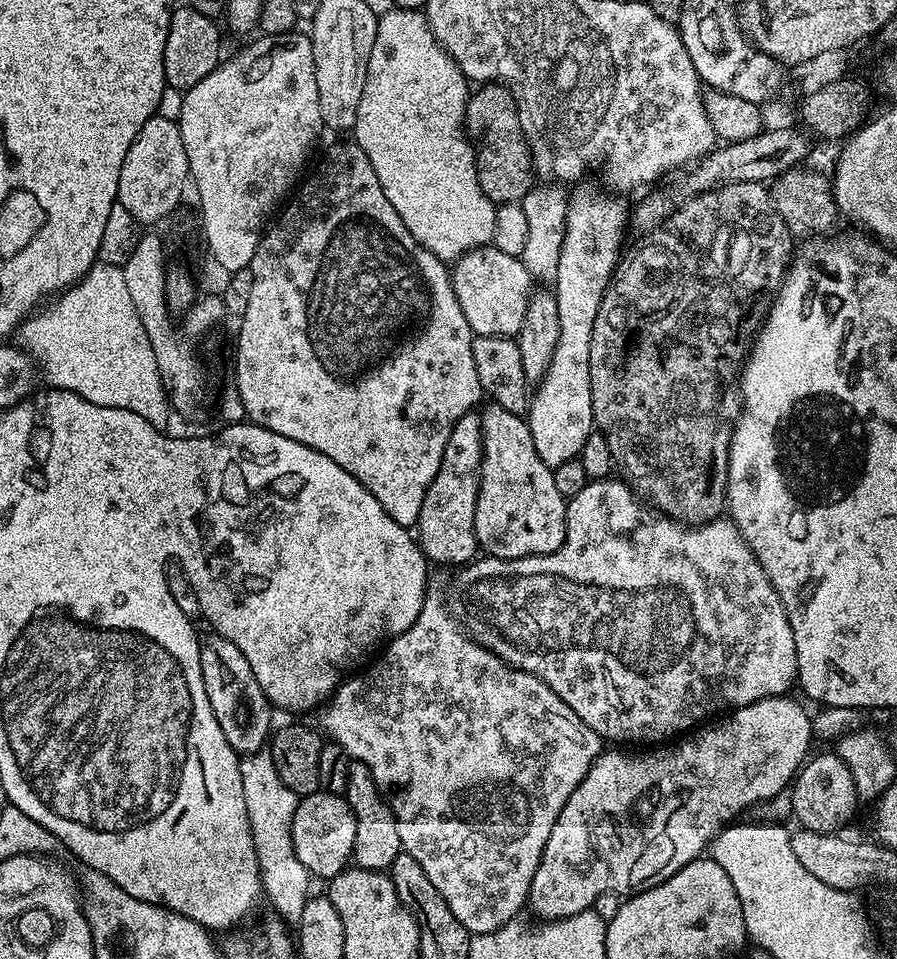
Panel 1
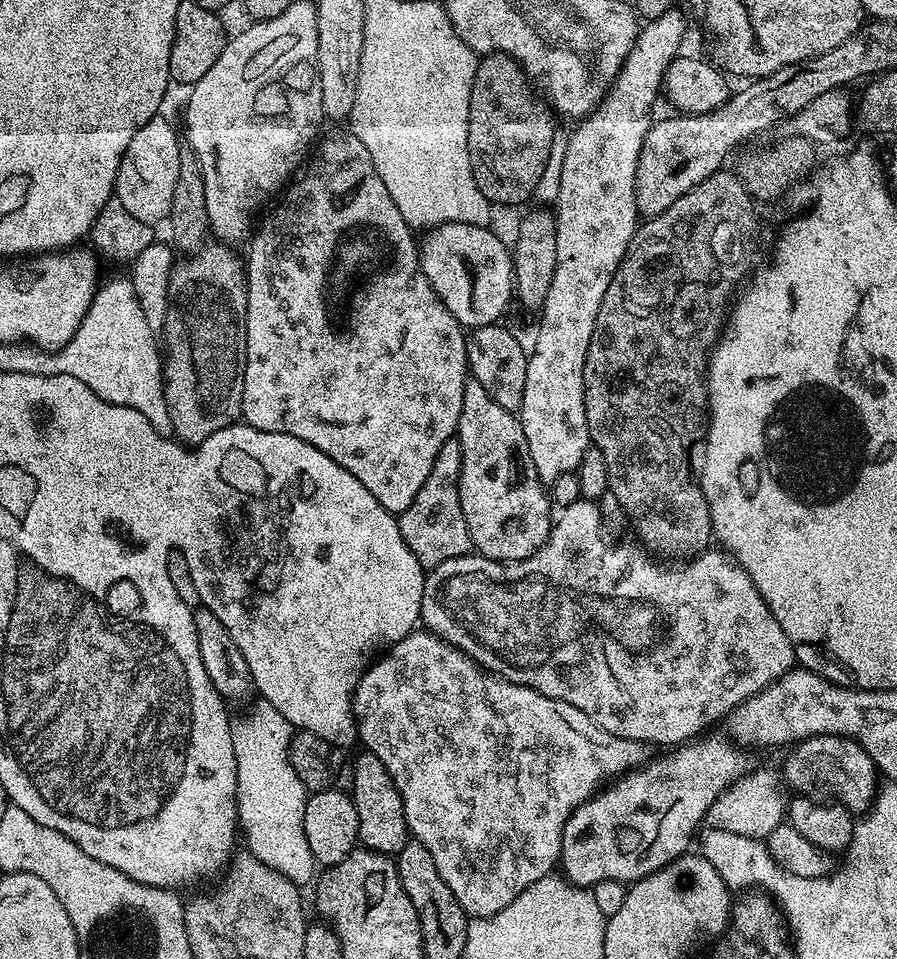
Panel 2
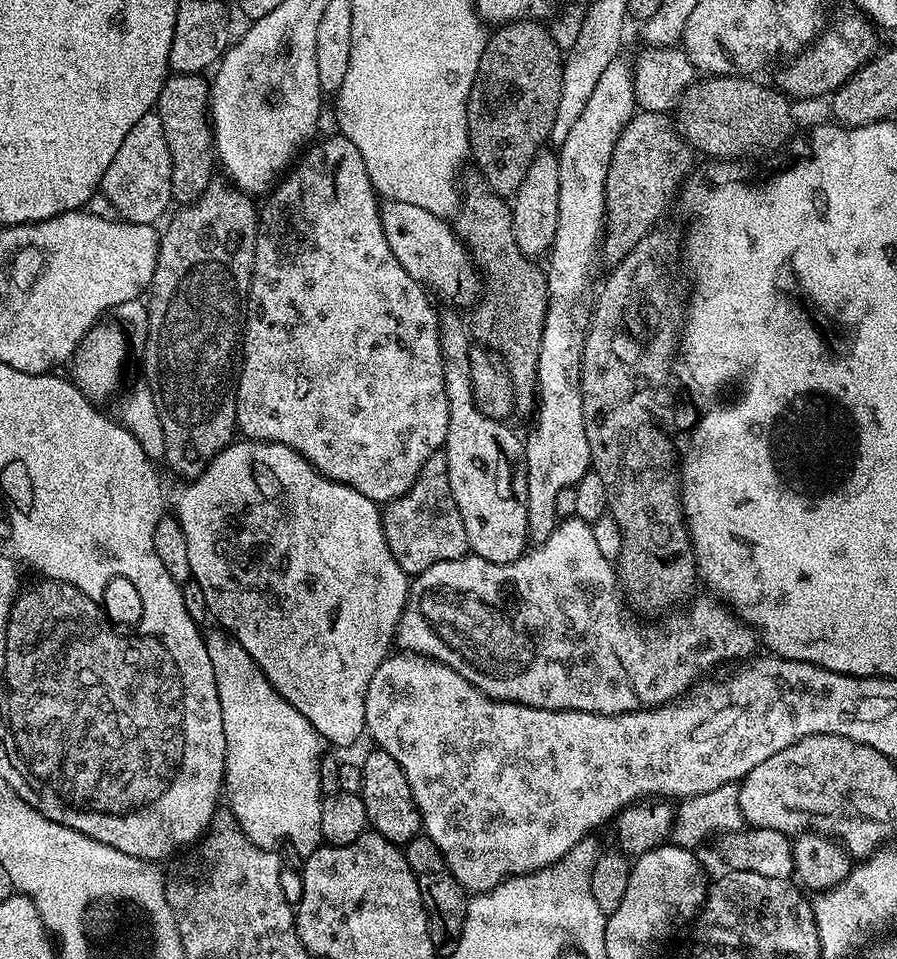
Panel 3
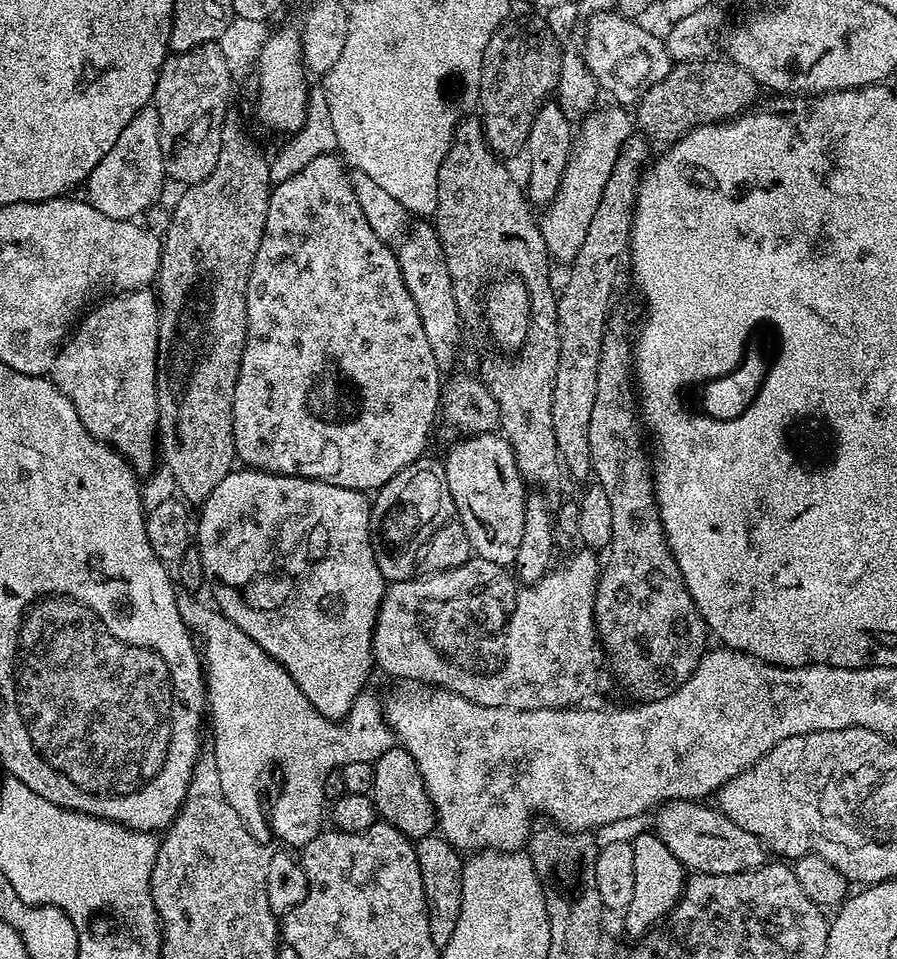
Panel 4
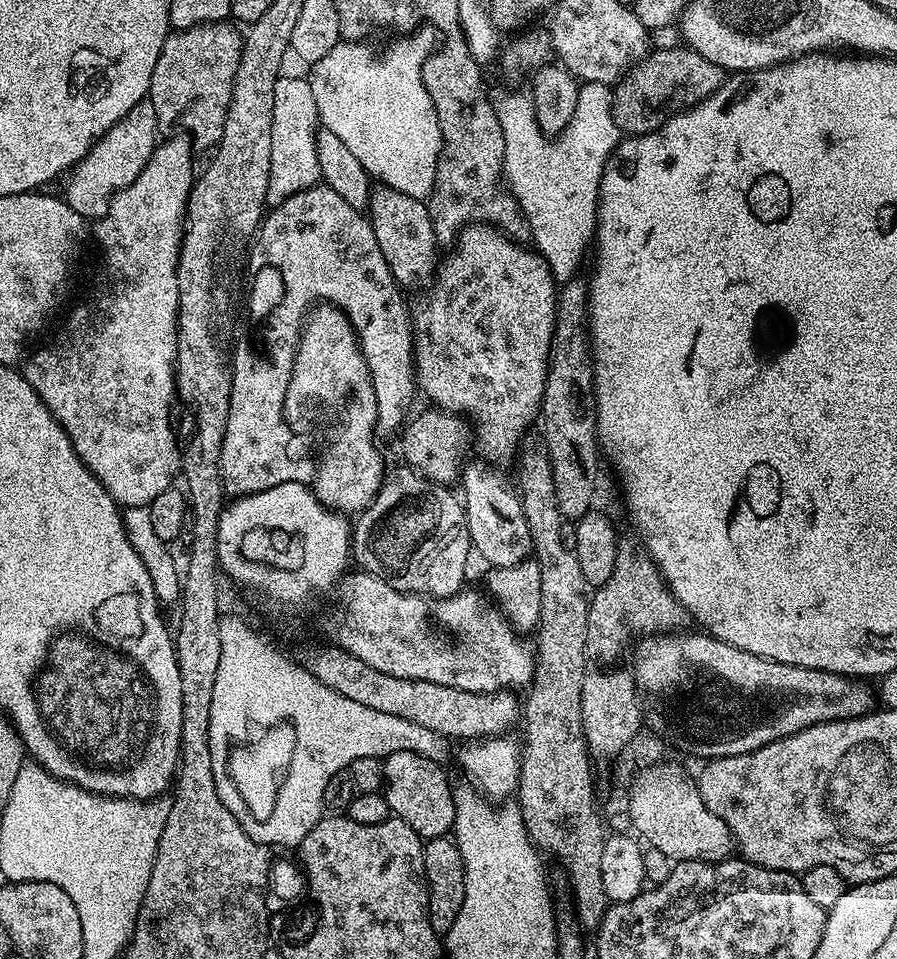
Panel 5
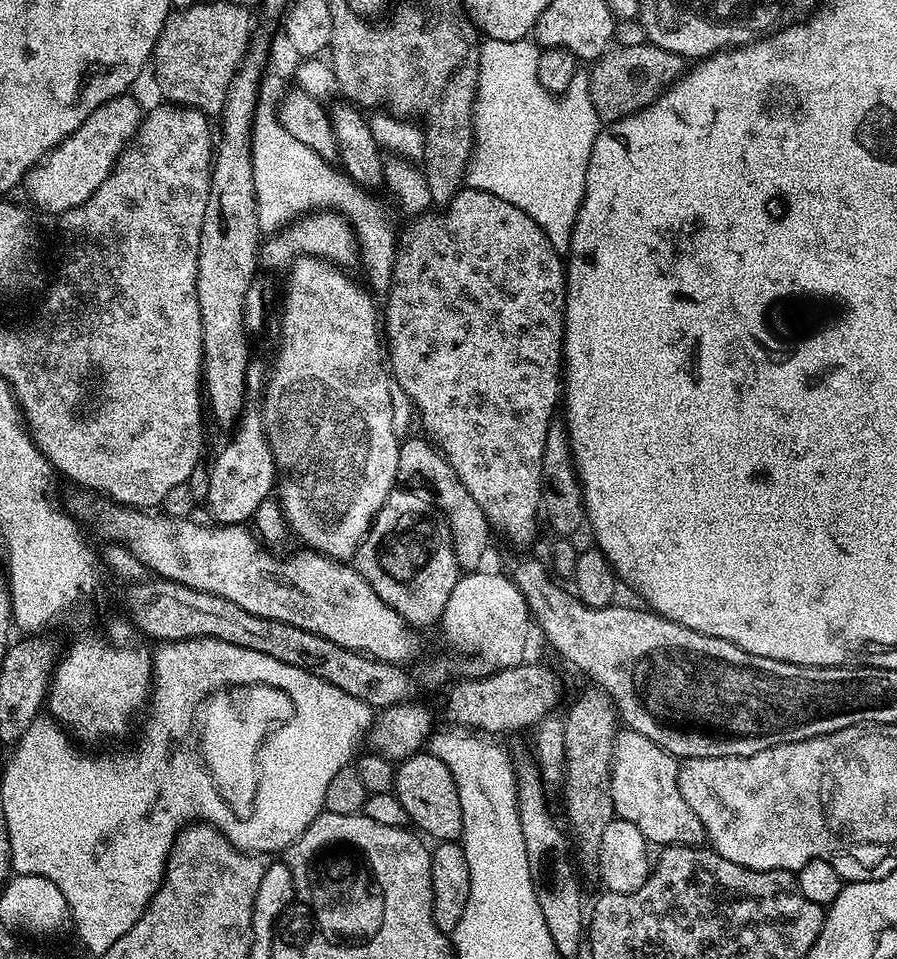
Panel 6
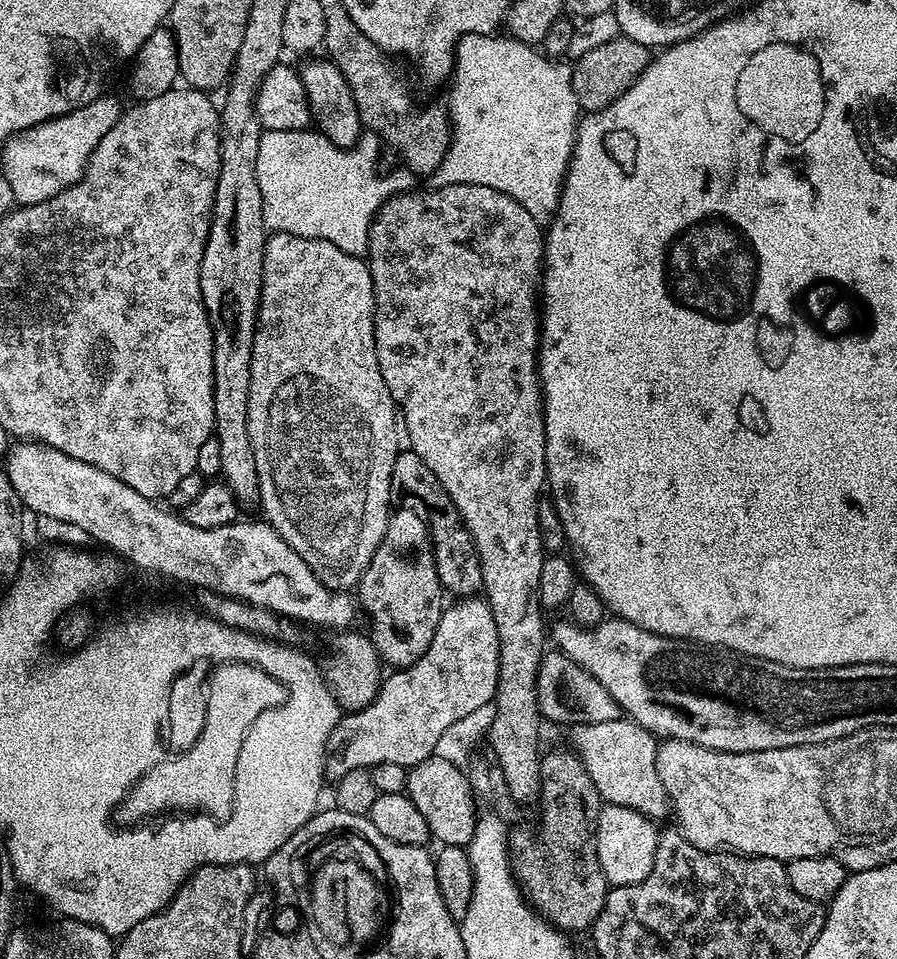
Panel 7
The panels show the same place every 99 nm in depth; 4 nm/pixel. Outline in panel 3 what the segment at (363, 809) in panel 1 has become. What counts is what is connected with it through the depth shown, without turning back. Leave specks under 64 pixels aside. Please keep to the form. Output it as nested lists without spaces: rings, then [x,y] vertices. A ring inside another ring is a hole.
[[[372,750],[360,764],[362,770],[362,790],[360,797],[364,800],[368,823],[371,831],[391,844],[406,845],[415,836],[421,835],[422,825],[420,811],[414,802],[414,794],[410,794],[410,782],[406,782],[406,774],[390,754],[379,750]]]

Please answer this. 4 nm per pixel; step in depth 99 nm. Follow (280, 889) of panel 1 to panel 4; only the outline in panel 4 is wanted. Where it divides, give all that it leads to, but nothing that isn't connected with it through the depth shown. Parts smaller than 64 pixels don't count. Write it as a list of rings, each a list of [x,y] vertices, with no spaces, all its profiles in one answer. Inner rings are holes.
[[[234,632],[234,642],[230,638],[230,642],[220,642],[220,660],[218,660],[218,678],[232,678],[234,676],[234,686],[218,686],[218,702],[206,702],[207,711],[210,713],[210,728],[212,724],[212,740],[210,746],[216,755],[216,765],[218,766],[218,774],[222,777],[222,794],[226,794],[226,798],[230,802],[230,806],[234,806],[234,810],[238,810],[238,814],[244,819],[244,824],[253,832],[257,840],[261,842],[269,842],[274,836],[274,831],[280,832],[285,842],[288,844],[296,844],[303,846],[310,843],[315,836],[322,831],[323,822],[326,820],[326,801],[323,796],[323,783],[326,782],[328,773],[333,769],[339,769],[342,764],[350,762],[366,762],[372,764],[379,756],[386,754],[386,750],[390,750],[394,746],[394,737],[392,727],[388,725],[384,719],[384,710],[381,701],[375,700],[368,694],[361,695],[355,700],[348,715],[339,722],[333,722],[324,718],[322,714],[314,708],[307,700],[306,694],[295,684],[294,678],[290,676],[286,669],[278,663],[274,658],[262,650],[249,634],[240,636]]]

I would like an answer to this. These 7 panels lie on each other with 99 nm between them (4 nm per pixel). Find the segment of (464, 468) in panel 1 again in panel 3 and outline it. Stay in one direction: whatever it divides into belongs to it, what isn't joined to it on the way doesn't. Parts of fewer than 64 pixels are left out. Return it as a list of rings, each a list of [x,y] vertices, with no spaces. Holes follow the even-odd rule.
[[[443,451],[426,458],[426,466],[422,466],[420,476],[412,483],[410,490],[406,490],[406,494],[383,505],[382,519],[386,546],[390,546],[394,562],[398,562],[398,566],[402,566],[409,577],[419,576],[438,562],[469,555],[466,526],[462,526],[462,514],[458,514],[458,506],[450,490]]]

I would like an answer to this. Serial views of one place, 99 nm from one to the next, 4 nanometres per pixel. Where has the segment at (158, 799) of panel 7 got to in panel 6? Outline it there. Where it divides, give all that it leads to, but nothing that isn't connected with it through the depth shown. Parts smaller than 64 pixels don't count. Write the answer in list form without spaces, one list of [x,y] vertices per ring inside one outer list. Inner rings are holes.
[[[239,685],[220,691],[224,692],[211,700],[204,716],[204,762],[215,778],[221,796],[234,814],[243,818],[249,816],[256,805],[259,748],[271,730],[292,718],[296,711],[282,690],[276,687]]]

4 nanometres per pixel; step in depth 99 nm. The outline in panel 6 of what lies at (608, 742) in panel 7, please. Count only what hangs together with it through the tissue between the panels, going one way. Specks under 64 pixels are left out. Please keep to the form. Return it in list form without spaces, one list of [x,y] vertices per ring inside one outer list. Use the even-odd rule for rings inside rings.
[[[631,730],[616,733],[616,744],[612,748],[612,777],[610,794],[616,816],[626,822],[634,822],[638,830],[648,839],[649,845],[705,843],[704,827],[698,822],[698,814],[686,806],[682,790],[678,786],[680,764],[677,757],[670,755],[662,746],[650,742],[642,734]]]

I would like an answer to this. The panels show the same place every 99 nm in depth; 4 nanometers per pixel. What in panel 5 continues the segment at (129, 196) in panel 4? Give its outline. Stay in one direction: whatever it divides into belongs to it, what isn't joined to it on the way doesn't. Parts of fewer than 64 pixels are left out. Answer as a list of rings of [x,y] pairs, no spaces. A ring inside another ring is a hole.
[[[145,98],[138,102],[138,106],[134,106],[134,110],[130,110],[118,123],[110,126],[110,130],[106,130],[106,134],[67,173],[68,185],[62,191],[62,199],[82,217],[105,216],[113,196],[126,190],[130,182],[134,182],[134,178],[138,178],[138,174],[142,174],[142,170],[150,162],[158,143],[156,134],[160,131],[159,120],[150,100]]]

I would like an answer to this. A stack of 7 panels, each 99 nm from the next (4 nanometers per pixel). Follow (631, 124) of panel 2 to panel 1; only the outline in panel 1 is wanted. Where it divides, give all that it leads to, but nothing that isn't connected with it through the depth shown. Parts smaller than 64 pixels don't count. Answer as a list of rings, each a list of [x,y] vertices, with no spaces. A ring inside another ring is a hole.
[[[580,192],[568,201],[565,236],[554,281],[560,337],[546,374],[531,393],[526,413],[534,450],[538,450],[538,458],[553,469],[562,466],[562,462],[577,459],[582,446],[586,446],[586,438],[594,430],[590,402],[590,334],[594,334],[594,318],[598,318],[598,306],[612,273],[621,263],[624,228],[626,232],[630,224],[629,205],[624,205],[619,195],[611,195]]]

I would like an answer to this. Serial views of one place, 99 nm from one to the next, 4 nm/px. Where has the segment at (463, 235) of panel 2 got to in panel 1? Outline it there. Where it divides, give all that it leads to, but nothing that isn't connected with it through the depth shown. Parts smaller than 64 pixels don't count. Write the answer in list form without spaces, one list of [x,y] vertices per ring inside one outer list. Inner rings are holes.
[[[497,246],[471,248],[451,265],[450,275],[454,294],[458,298],[458,306],[462,306],[462,314],[466,314],[466,322],[477,336],[515,337],[522,326],[522,318],[526,318],[526,306],[534,291],[534,279],[528,272],[521,257],[503,252]]]

